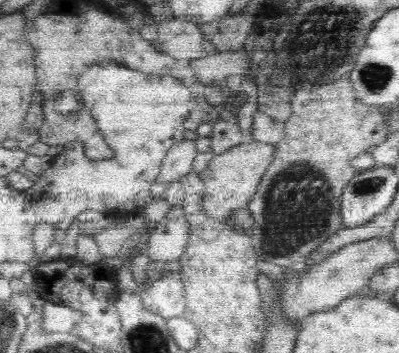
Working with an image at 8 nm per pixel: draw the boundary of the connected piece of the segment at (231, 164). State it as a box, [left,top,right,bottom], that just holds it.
[199,140,276,223]

